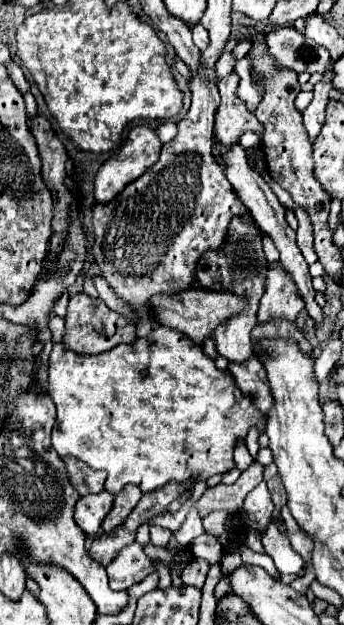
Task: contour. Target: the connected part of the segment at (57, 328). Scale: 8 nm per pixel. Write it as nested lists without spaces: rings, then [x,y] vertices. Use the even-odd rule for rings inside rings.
[[[53,315],[53,317],[49,319],[49,331],[51,331],[51,335],[53,335],[53,341],[61,341],[61,339],[63,339],[63,333],[65,333],[65,323],[63,323],[63,319],[57,317],[57,315]]]

